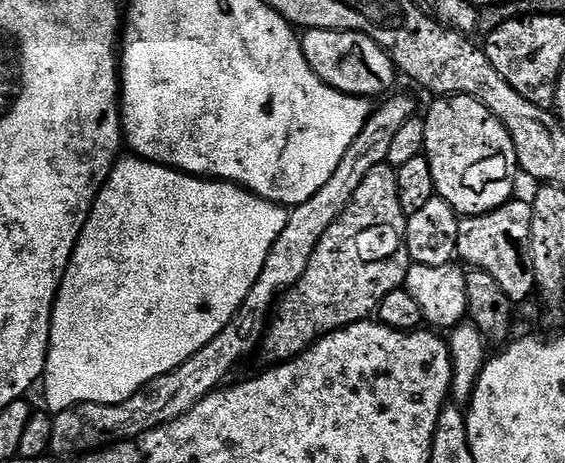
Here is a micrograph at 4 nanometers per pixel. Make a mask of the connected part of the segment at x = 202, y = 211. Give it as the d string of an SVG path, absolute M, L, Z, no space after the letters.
M137 156L119 157L114 166L110 169L110 177L106 179L106 183L102 186L102 191L96 196L93 208L90 209L90 215L86 221L86 226L82 229L80 240L74 249L74 255L70 257L70 266L66 270L66 274L62 277L62 286L58 290L58 298L54 301L54 314L50 318L50 347L46 353L46 372L40 379L40 386L46 389L46 402L51 411L57 412L59 410L67 410L76 404L120 404L124 400L132 397L137 390L141 390L152 380L156 380L160 376L164 376L168 372L172 372L176 368L180 368L180 364L184 364L184 360L188 360L196 352L200 352L200 348L204 348L204 344L208 344L219 334L225 326L232 320L232 316L244 304L244 300L248 296L248 292L252 288L252 284L256 284L256 280L260 276L260 272L266 267L268 256L274 252L274 245L280 236L280 232L284 232L290 215L287 207L278 206L274 202L269 202L263 198L258 198L256 195L250 193L249 190L244 190L240 186L234 185L233 182L220 182L195 176L193 174L184 174L180 170L175 170L173 166L160 166L156 162L148 162L144 158Z

